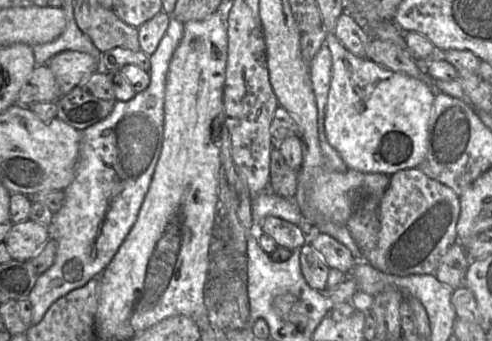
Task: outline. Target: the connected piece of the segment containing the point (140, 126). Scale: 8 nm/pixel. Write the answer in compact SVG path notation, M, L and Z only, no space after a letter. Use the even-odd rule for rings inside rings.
M171 16L170 23L168 28L160 40L157 49L155 52L150 55L150 63L151 67L149 69L150 74L150 83L148 87L136 93L135 96L128 100L128 101L119 101L117 100L113 110L110 114L105 117L104 119L100 120L99 122L85 128L84 130L80 131L80 151L78 156L78 161L76 164L75 175L72 182L63 190L65 194L65 199L62 207L53 214L52 221L49 228L49 238L52 238L57 243L57 252L55 256L54 263L52 266L46 270L44 273L39 275L37 278L32 290L28 295L28 299L32 305L32 318L31 324L39 323L43 316L45 315L46 311L49 307L60 297L66 295L70 291L80 288L85 285L91 278L93 278L98 273L101 273L104 268L110 263L114 255L117 253L119 247L125 240L126 236L128 235L129 231L131 230L133 224L135 223L145 195L149 189L156 164L159 159L159 155L162 148L162 140L163 140L163 124L164 124L164 100L165 100L165 87L166 87L166 79L167 73L169 68L169 63L172 58L172 55L178 46L179 42L181 41L184 33L184 24L174 17Z

